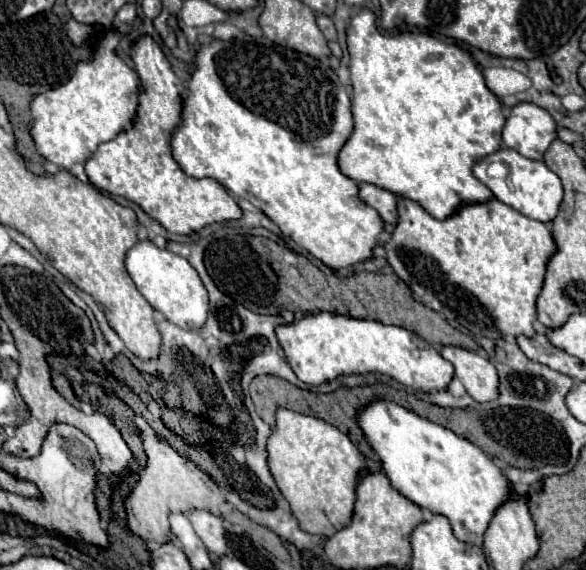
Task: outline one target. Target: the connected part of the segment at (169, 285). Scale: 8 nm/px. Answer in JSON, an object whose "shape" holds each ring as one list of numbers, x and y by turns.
{"shape":[[142,238,126,252,124,262,140,294,146,298,148,304,152,304,152,308,160,310,166,320,186,330,196,330,206,322,208,294,200,282,200,276,186,258,170,252,168,248,158,248,152,240]]}

